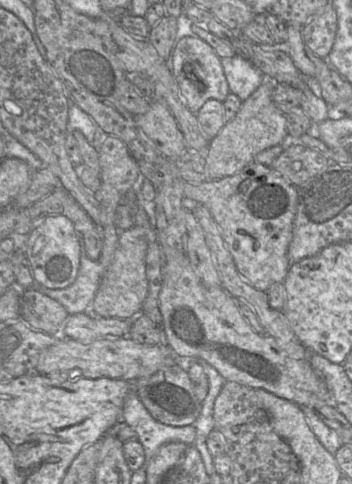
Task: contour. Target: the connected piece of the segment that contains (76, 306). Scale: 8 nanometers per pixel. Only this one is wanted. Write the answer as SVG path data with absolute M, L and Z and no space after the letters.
M83 232L78 233L80 265L74 282L64 289L49 289L33 285L43 294L58 301L70 315L89 313L89 308L103 277L100 259L92 260L89 258L82 235Z

